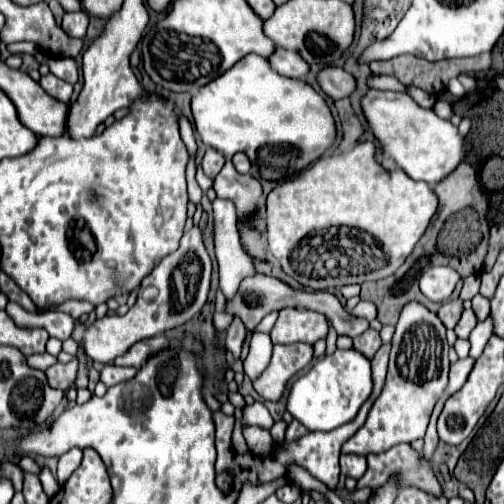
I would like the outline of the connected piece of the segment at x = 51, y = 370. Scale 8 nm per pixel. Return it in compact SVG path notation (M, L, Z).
M74 359L72 363L54 363L52 367L48 367L44 373L48 377L48 385L54 389L70 389L74 379L76 379L76 371L78 371L78 361Z

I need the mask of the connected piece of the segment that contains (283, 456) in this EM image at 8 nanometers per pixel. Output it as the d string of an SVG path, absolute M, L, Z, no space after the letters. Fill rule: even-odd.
M382 345L378 349L378 353L372 357L372 381L374 381L374 391L370 395L370 399L366 401L366 405L358 411L356 419L346 423L344 427L338 427L330 433L306 433L302 435L300 439L288 443L288 441L282 441L276 445L276 449L268 455L262 455L262 457L256 457L256 455L240 455L234 451L234 445L232 445L232 431L234 431L234 425L236 425L236 417L228 417L220 411L214 413L214 425L216 425L216 451L218 451L218 457L216 457L216 473L232 473L232 489L234 491L240 491L244 487L244 483L248 481L252 487L260 487L260 485L266 485L266 483L272 483L280 477L288 479L288 467L290 465L298 465L298 467L304 467L312 477L316 477L318 481L322 481L328 489L334 489L338 485L338 477L340 477L340 465L338 465L338 457L340 457L340 447L342 443L352 437L360 427L362 423L366 421L366 415L370 411L370 405L374 403L376 395L382 391L382 385L384 385L384 377L386 377L386 367L388 367L388 353L390 353L390 345Z

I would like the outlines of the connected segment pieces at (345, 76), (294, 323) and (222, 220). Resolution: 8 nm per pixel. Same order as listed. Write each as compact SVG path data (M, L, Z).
M322 67L316 75L318 85L322 87L322 91L330 97L330 99L342 99L348 97L354 91L354 79L350 73L346 73L340 67Z
M282 309L272 327L272 343L316 343L328 335L328 321L322 313L306 309Z
M214 199L212 209L214 209L214 251L218 261L218 283L226 299L232 299L232 293L238 291L242 279L254 275L256 267L240 245L240 237L236 231L236 211L232 211L232 203Z

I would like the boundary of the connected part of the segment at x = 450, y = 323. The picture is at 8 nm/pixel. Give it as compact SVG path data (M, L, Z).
M452 299L452 301L442 303L440 309L436 311L436 315L446 325L446 329L454 329L460 319L460 311L462 311L462 299Z

